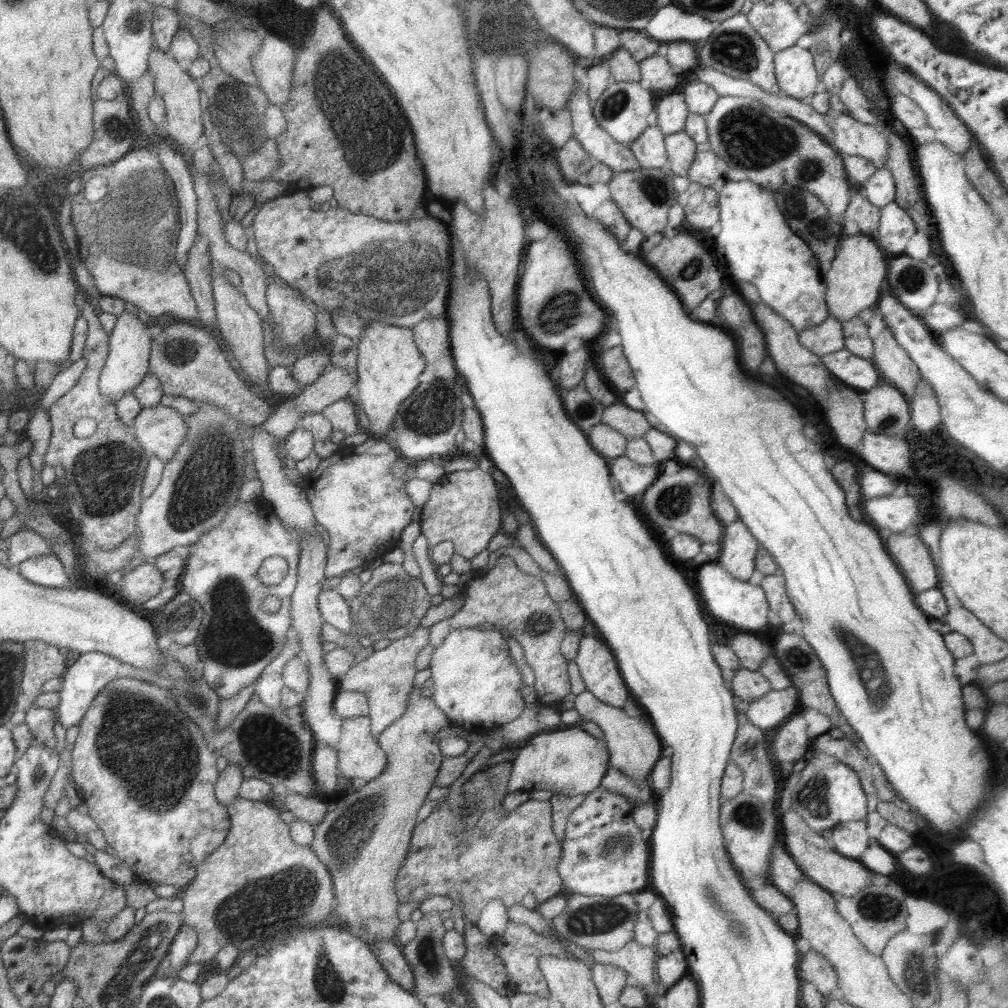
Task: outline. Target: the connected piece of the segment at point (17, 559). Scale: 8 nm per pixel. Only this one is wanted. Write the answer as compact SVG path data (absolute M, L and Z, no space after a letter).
M19 530L17 534L13 534L9 538L9 550L7 550L7 564L21 564L25 560L29 560L31 556L55 556L49 548L49 544L45 542L43 536L39 536L35 530Z

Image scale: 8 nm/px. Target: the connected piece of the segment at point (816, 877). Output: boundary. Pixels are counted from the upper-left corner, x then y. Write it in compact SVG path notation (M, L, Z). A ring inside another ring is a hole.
M785 834L785 850L789 852L789 856L793 858L793 862L797 864L797 868L803 872L803 876L809 882L819 884L821 888L825 888L827 892L831 892L833 896L855 896L861 888L869 886L869 878L871 872L857 860L849 860L843 858L841 854L833 852L833 850L821 850L815 848L811 844L807 844L801 834Z

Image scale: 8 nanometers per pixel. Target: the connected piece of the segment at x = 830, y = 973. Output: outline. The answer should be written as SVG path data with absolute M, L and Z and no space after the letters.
M807 950L799 960L799 978L803 984L813 984L821 996L837 994L837 972L825 956Z

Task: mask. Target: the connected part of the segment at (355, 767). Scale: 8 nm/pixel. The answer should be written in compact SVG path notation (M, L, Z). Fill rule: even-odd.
M369 716L343 718L341 740L335 746L339 768L343 778L363 778L365 782L375 780L387 766L387 754L379 748L377 738L371 734Z

